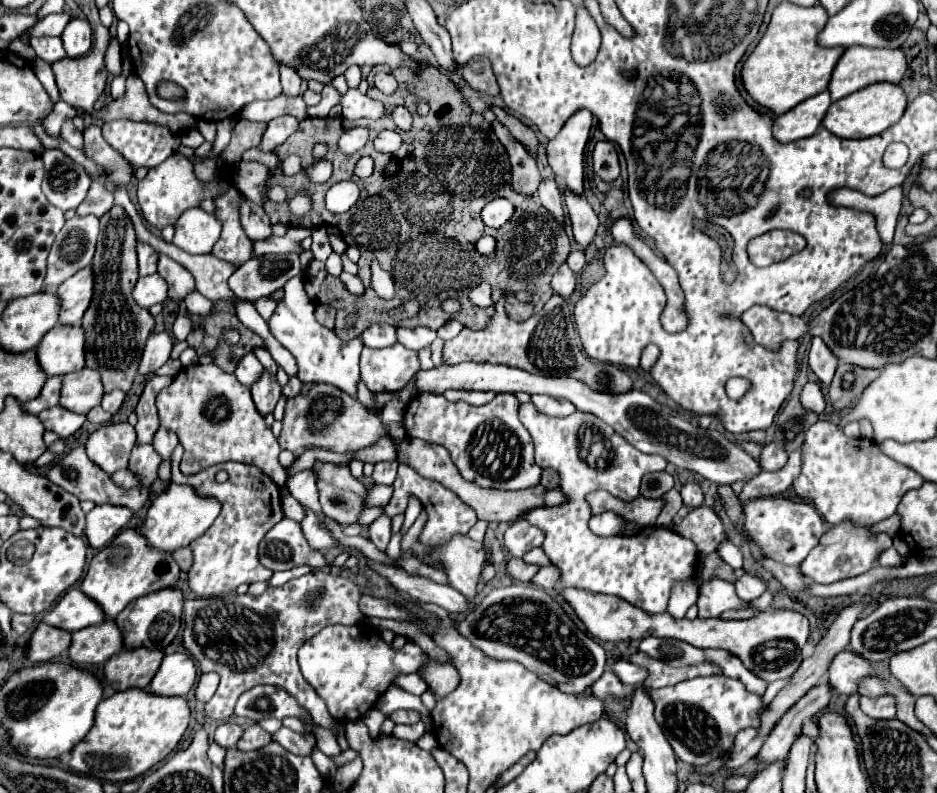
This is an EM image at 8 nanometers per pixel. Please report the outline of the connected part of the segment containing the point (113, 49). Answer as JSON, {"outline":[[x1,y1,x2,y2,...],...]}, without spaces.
{"outline":[[116,37,110,39,106,55,104,55,104,65,112,75,122,75,122,57,120,57,120,43]]}

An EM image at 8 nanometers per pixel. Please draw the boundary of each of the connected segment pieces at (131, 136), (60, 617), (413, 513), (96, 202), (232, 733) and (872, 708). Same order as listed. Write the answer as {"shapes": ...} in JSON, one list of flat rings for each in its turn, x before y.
{"shapes":[[[126,119,104,123,104,141,112,145,132,169,152,169,180,147,180,139,170,129]],[[70,589,48,613,44,613,42,621,46,625,74,633,74,631,80,631,84,627,102,623,104,613,80,589]],[[410,497,408,507,405,511,404,522,400,529,400,532,403,536,407,533,409,528,415,522,415,520,419,516,422,508,423,507,422,507,420,501,418,501,418,499,416,497]],[[92,181,92,187,88,191,88,197,78,205,76,213,80,217,84,215,96,215,102,217,104,213,108,213,114,207,114,197,112,191,108,191,108,187,102,181]],[[222,723,214,733,214,741,226,749,236,747,240,737,242,737,242,727,238,727,236,723]],[[860,697,860,709,874,719,894,719,896,717,896,705,892,697]]]}

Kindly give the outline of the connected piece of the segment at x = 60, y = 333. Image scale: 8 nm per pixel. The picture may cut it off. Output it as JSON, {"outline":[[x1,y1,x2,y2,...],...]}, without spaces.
{"outline":[[56,325,36,347,40,369,52,375,66,375,84,367,84,331,80,325]]}

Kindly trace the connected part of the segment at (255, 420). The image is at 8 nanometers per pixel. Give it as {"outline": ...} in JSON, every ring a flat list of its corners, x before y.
{"outline":[[214,363,186,367,170,387,160,391,156,407,160,411,160,425,174,431,186,449,180,463,184,473,198,473,224,461,240,461,260,467,276,485,284,485,286,471,278,463,278,441,272,431,266,429,264,417,256,411,250,389,240,385,234,375,222,371]]}

